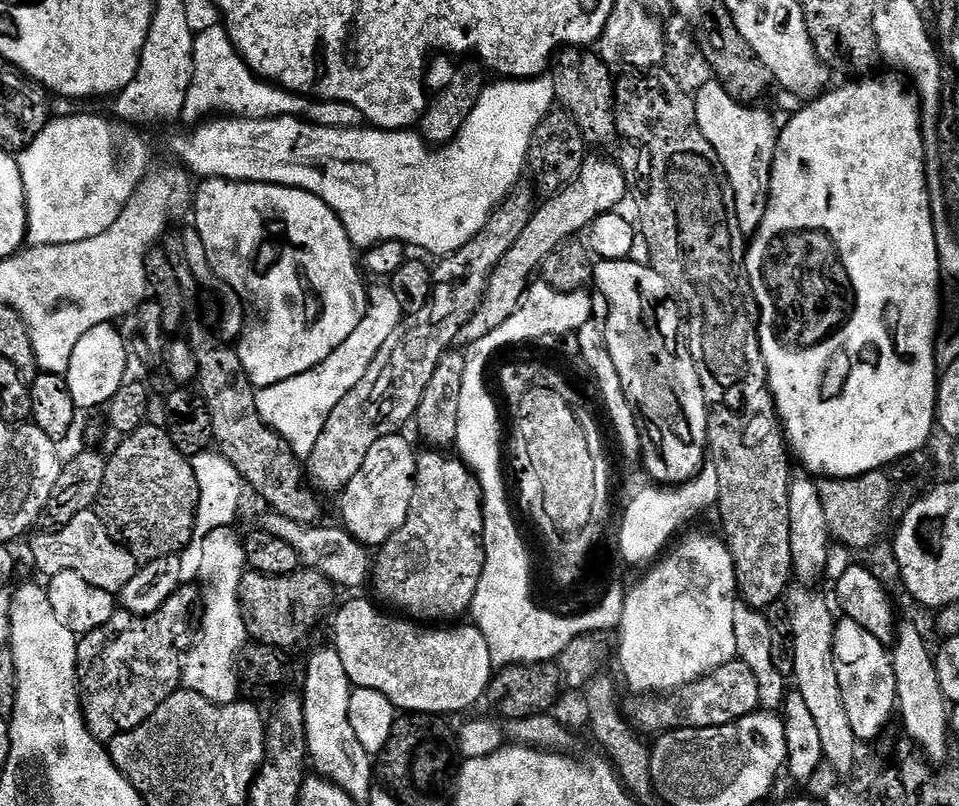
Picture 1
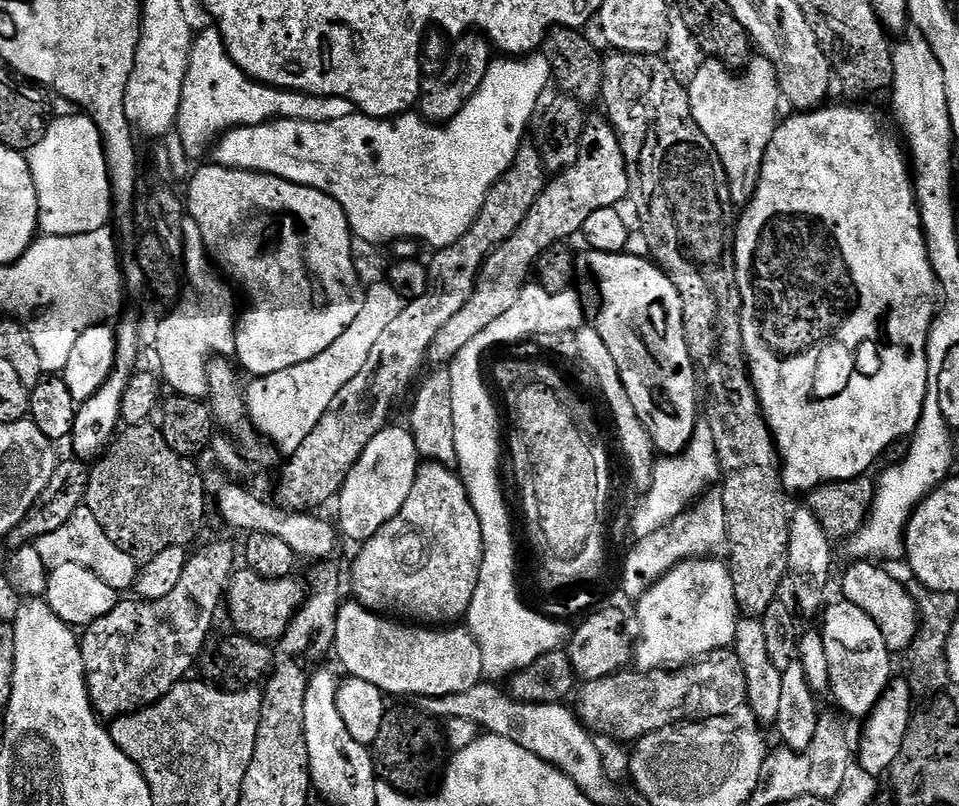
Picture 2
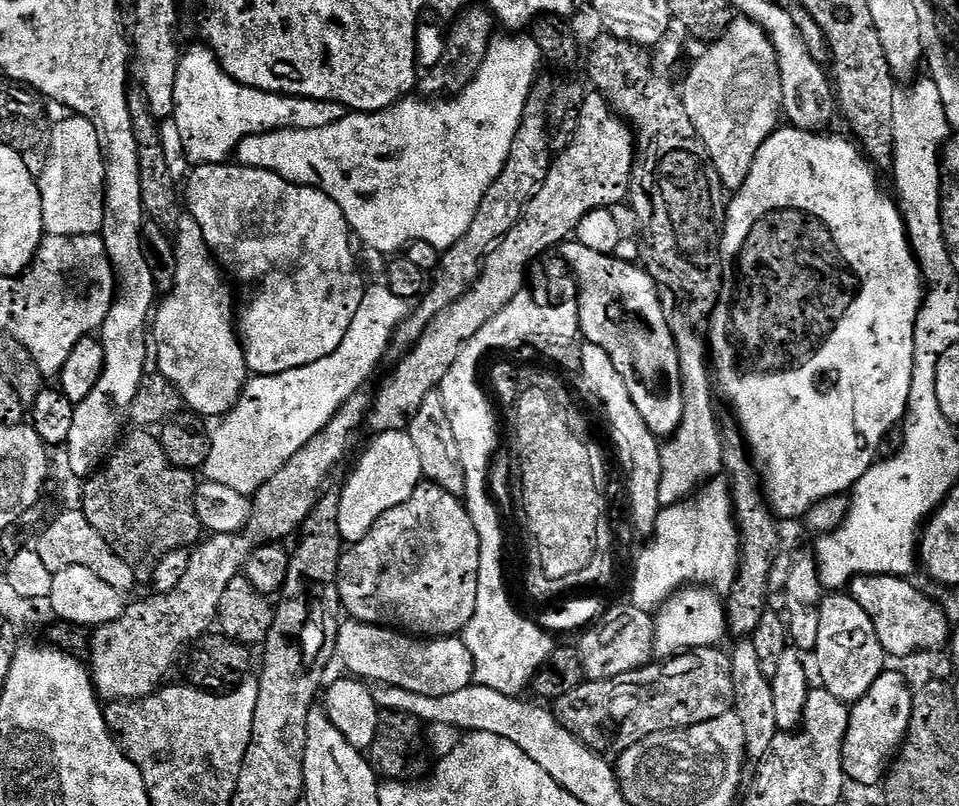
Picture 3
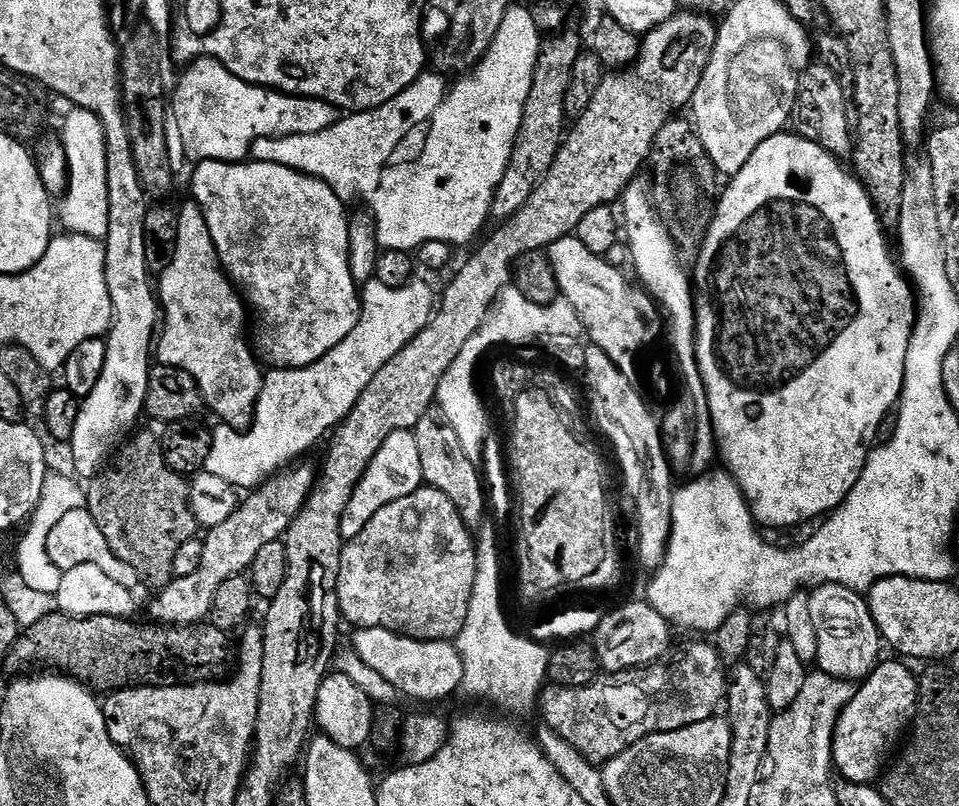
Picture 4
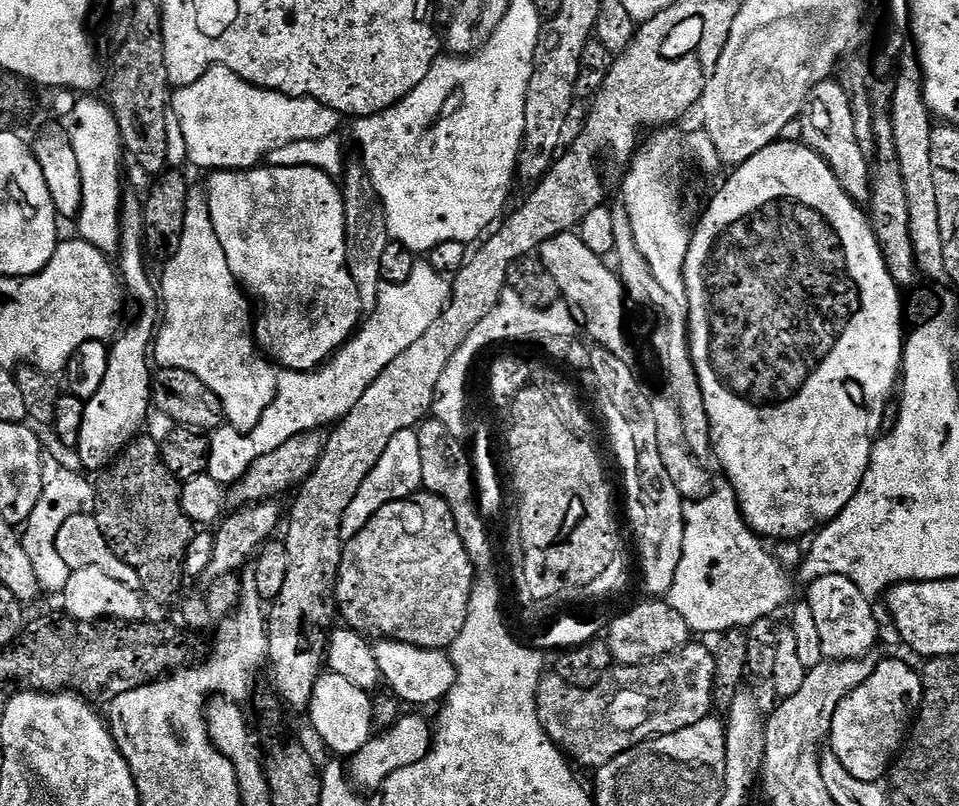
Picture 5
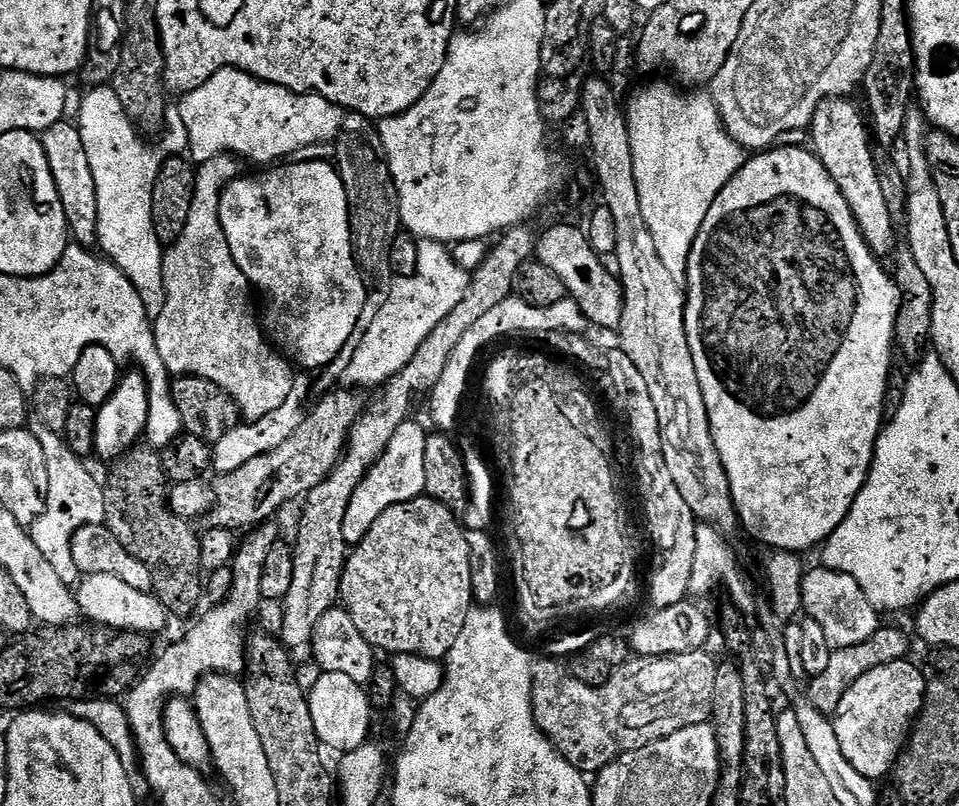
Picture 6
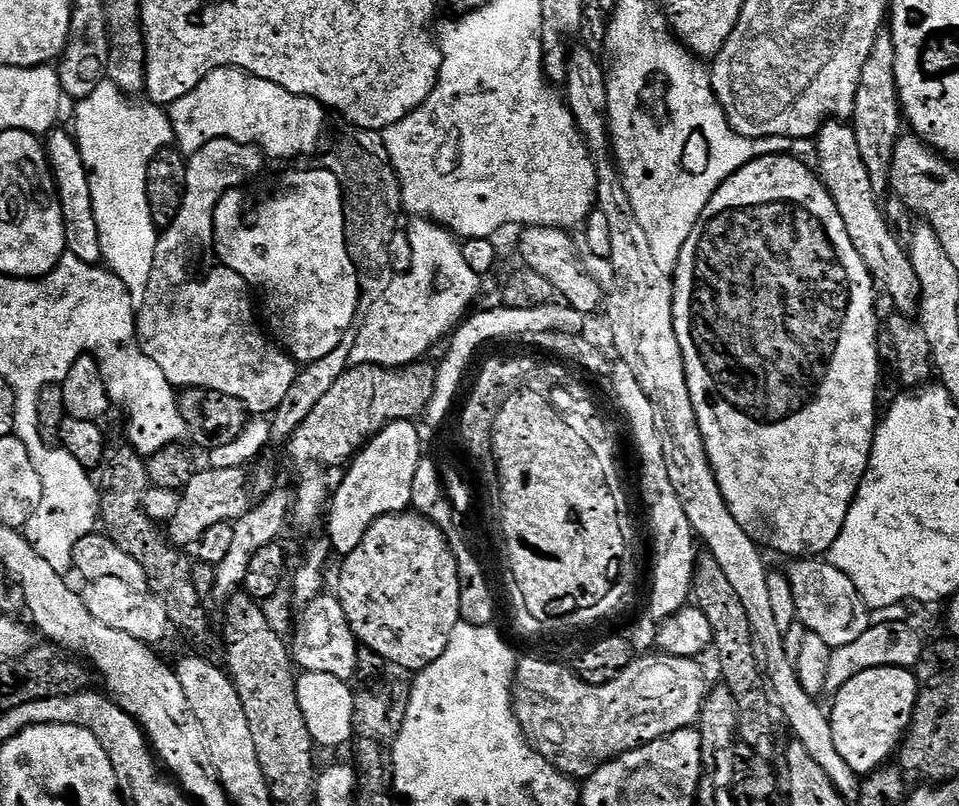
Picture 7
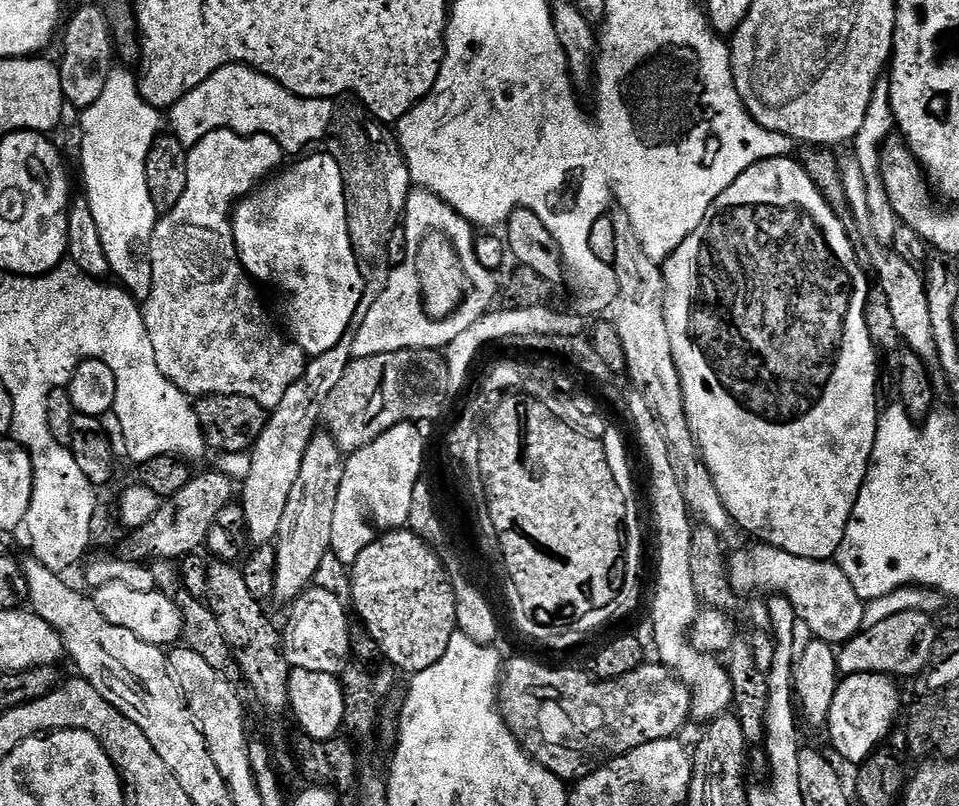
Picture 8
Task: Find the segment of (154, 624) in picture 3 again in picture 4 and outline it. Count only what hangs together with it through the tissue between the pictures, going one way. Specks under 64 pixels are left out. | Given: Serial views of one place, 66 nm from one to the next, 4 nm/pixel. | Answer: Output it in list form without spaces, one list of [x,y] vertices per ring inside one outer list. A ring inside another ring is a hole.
[[[306,464],[296,467],[293,472],[288,471],[277,473],[251,491],[230,518],[205,533],[202,566],[198,566],[193,574],[175,577],[157,593],[158,598],[150,606],[151,619],[155,623],[171,627],[191,627],[203,623],[212,613],[214,597],[223,582],[249,571],[267,543],[287,535],[289,526],[304,508],[318,475],[314,466]]]

